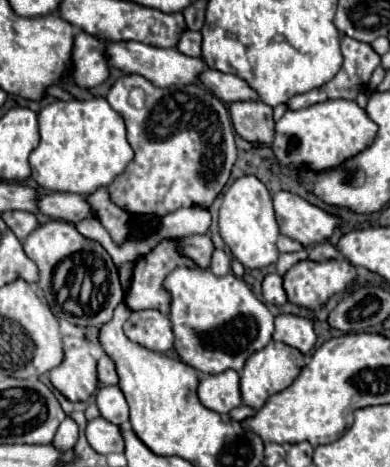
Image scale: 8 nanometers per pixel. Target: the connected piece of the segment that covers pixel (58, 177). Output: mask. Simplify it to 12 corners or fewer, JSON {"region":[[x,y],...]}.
{"region":[[107,99],[39,111],[31,177],[89,195],[133,159]]}

